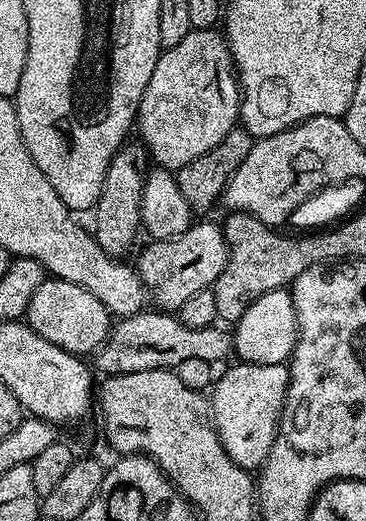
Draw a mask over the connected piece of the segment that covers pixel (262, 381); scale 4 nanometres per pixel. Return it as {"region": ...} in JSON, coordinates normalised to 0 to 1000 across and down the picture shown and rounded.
{"region":[[[623,699],[623,708],[601,724],[596,718],[585,726],[571,749],[577,808],[626,881],[637,881],[648,896],[697,904],[735,873],[762,827],[762,797],[773,791],[773,768],[784,756],[784,737],[795,733],[795,712],[781,699],[639,699]]]}

